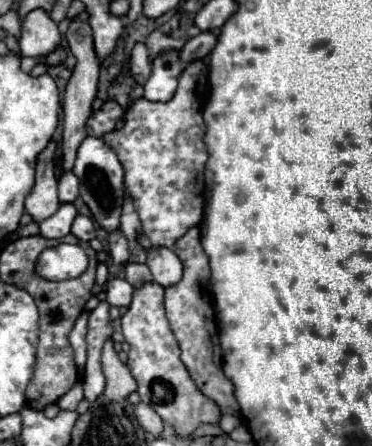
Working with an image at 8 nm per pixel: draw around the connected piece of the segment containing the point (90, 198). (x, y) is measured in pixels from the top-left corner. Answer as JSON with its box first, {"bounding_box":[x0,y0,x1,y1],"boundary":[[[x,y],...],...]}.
{"bounding_box":[74,137,124,231],"boundary":[[[86,137],[78,147],[78,157],[74,163],[74,173],[80,179],[80,197],[90,207],[94,221],[106,231],[120,227],[122,197],[124,197],[124,169],[108,143],[102,137]]]}

